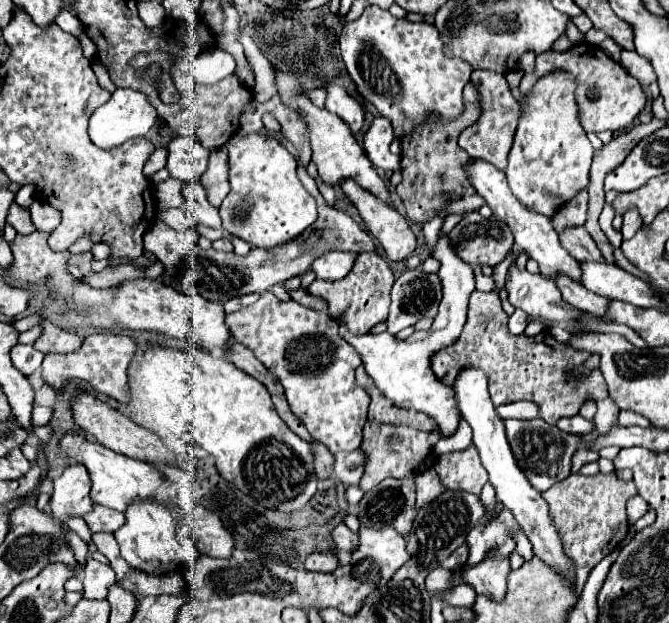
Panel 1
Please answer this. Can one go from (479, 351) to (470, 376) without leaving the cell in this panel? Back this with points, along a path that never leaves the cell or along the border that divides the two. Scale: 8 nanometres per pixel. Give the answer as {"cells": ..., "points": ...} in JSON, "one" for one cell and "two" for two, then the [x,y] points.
{"cells":"two","points":[[452,387],[456,374],[462,368],[469,365],[483,368],[484,372],[488,375],[488,390],[493,405],[496,407]]}

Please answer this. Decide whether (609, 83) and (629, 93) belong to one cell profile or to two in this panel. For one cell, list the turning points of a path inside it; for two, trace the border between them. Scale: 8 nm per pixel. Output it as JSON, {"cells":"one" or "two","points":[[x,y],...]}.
{"cells":"one","points":[[618,93]]}

